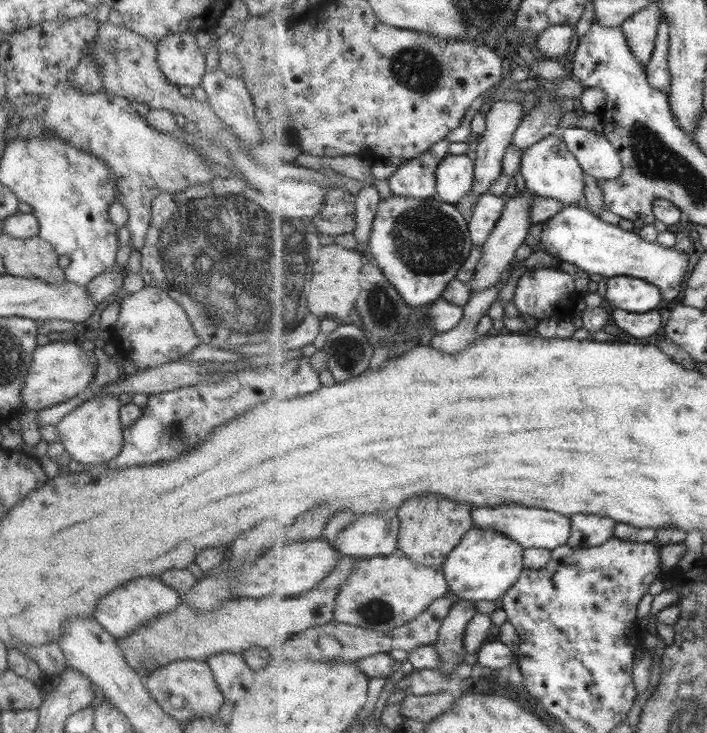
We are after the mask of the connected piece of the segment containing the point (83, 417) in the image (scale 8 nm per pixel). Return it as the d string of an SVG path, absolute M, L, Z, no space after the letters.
M101 396L83 402L83 405L77 406L61 418L54 427L59 433L58 442L63 445L71 460L83 465L92 465L109 462L117 456L123 445L123 429L118 417L120 407L118 396Z

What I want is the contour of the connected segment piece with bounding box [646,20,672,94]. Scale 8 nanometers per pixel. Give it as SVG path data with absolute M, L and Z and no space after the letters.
M663 20L656 39L656 50L651 62L647 64L649 83L667 94L671 94L672 74L669 66L670 33L668 23Z

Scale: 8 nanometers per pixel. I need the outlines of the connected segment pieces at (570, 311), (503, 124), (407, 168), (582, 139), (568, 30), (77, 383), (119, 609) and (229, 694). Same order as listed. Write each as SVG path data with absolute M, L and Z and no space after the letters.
M559 266L551 268L527 269L519 278L513 302L519 311L530 321L540 322L546 318L569 319L574 316L577 303L583 295L575 290L575 277L559 269Z
M497 101L485 106L485 109L487 128L476 148L476 176L473 190L469 192L463 200L459 200L459 202L455 204L455 207L466 216L467 220L470 220L471 216L473 216L475 203L477 203L485 193L489 192L488 190L491 188L491 184L495 184L495 182L499 180L499 176L501 176L503 172L503 162L507 148L511 146L515 131L519 128L521 120L523 120L527 114L528 106L514 101Z
M449 139L441 140L417 158L405 161L388 179L393 195L433 199L437 195L437 170L449 155Z
M569 127L560 135L586 174L597 180L615 180L624 172L621 154L604 132Z
M556 25L537 36L535 50L539 49L548 59L563 59L573 44L573 38L575 28L570 25Z
M68 337L61 338L61 340L50 340L42 346L37 345L33 349L33 355L31 355L30 364L21 386L17 413L37 412L74 398L95 380L94 370L89 363L89 357L84 354L79 344Z
M133 578L117 588L113 592L105 594L101 600L95 604L93 618L107 631L113 638L121 639L135 631L140 625L151 623L157 616L166 615L171 612L181 601L181 595L173 588L163 584L159 578Z
M217 653L205 661L225 702L234 703L243 698L253 682L254 671L247 666L240 654Z

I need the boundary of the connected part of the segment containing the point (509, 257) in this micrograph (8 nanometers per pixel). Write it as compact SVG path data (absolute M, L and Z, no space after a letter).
M511 191L507 195L505 210L499 218L499 222L495 225L493 232L489 235L487 242L483 245L483 257L477 265L475 278L469 281L469 288L471 288L472 294L475 292L481 292L485 288L491 288L493 284L501 280L503 272L511 266L511 262L515 260L517 256L517 250L521 244L525 244L529 236L529 231L533 226L532 222L532 210L533 201L535 196L531 192L513 192Z

